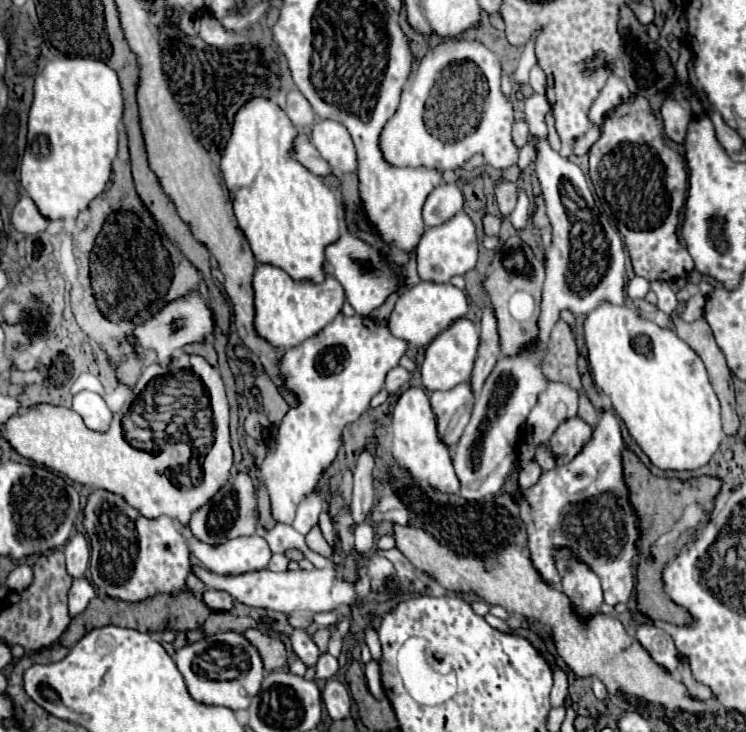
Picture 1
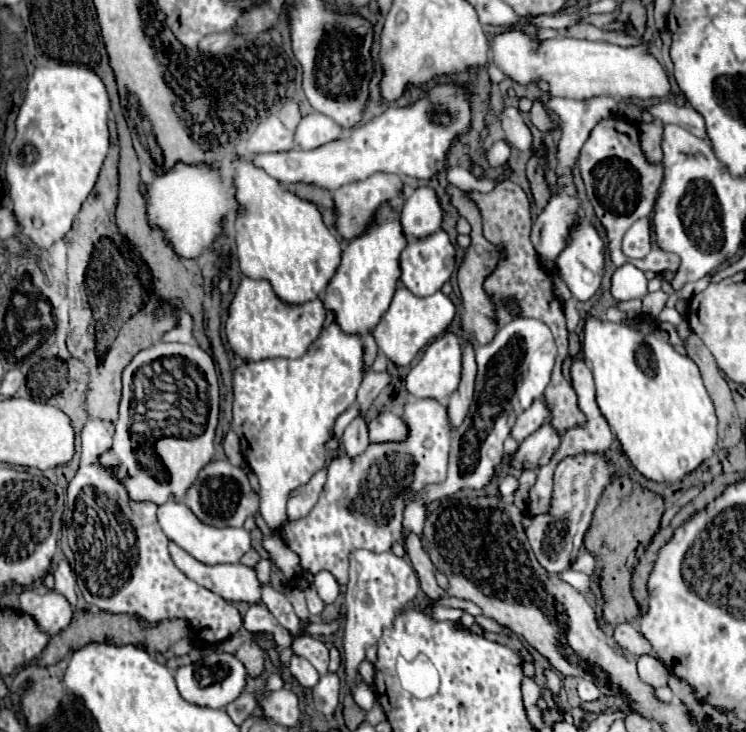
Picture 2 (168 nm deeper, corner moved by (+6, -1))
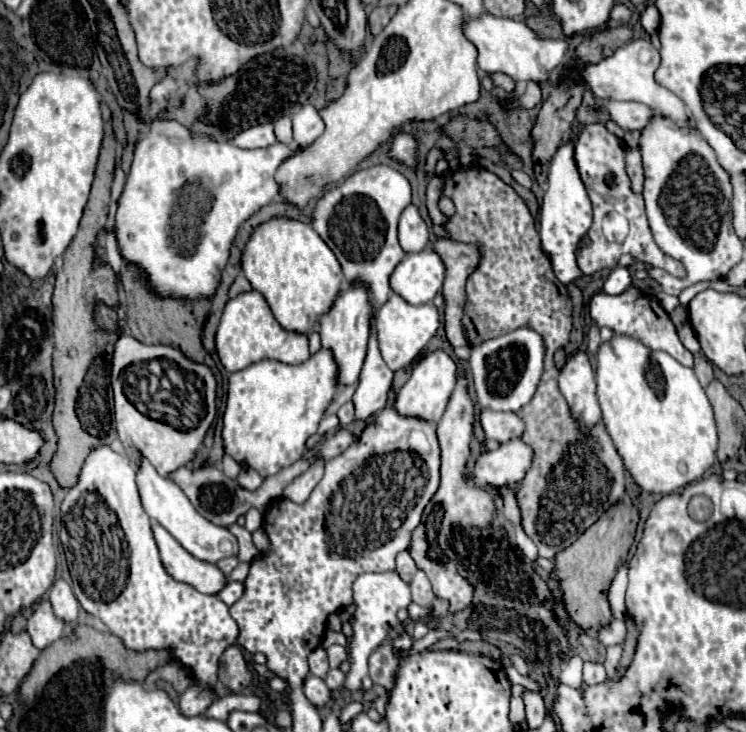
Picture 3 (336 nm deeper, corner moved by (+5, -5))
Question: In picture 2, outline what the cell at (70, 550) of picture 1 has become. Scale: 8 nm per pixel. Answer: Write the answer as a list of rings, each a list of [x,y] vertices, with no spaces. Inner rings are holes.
[[[63,559],[63,561],[55,567],[53,575],[55,575],[55,587],[53,587],[53,589],[55,589],[57,593],[65,595],[65,597],[69,599],[69,603],[73,603],[73,607],[75,607],[75,603],[77,603],[77,595],[75,595],[77,581],[75,581],[75,573],[73,573],[69,561]]]

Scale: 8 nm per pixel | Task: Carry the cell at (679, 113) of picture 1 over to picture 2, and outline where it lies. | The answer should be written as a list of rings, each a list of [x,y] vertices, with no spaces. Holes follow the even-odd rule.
[[[655,121],[655,123],[643,123],[639,127],[643,139],[641,145],[645,147],[645,155],[649,155],[649,161],[659,163],[663,159],[663,149],[661,149],[661,141],[663,141],[663,123]]]

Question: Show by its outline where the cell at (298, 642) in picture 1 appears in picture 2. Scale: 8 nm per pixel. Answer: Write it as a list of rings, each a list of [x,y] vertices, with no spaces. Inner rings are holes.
[[[293,655],[293,657],[291,657],[289,671],[291,671],[291,675],[293,675],[303,687],[307,687],[307,689],[311,689],[311,687],[317,683],[317,679],[319,679],[315,667],[313,667],[307,659],[303,659],[303,657],[299,657],[299,655]]]

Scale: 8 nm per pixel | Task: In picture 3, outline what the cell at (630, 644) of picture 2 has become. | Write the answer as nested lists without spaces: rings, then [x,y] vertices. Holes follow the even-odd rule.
[[[612,619],[608,625],[604,625],[598,631],[598,639],[606,647],[608,645],[620,645],[620,643],[624,643],[624,637],[626,637],[626,623],[618,621],[618,619]]]

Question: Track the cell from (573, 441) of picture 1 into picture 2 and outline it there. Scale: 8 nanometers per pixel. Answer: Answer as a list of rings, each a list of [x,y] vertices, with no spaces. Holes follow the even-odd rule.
[[[549,423],[545,427],[539,427],[525,443],[519,445],[517,453],[513,455],[513,465],[521,469],[539,469],[541,465],[547,465],[555,451],[561,445],[561,435],[557,429]]]

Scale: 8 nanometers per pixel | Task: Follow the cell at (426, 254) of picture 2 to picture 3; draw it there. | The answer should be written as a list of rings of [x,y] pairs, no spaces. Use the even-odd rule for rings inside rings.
[[[432,249],[408,253],[390,275],[392,291],[406,299],[410,305],[430,303],[442,289],[442,281],[444,263]]]

